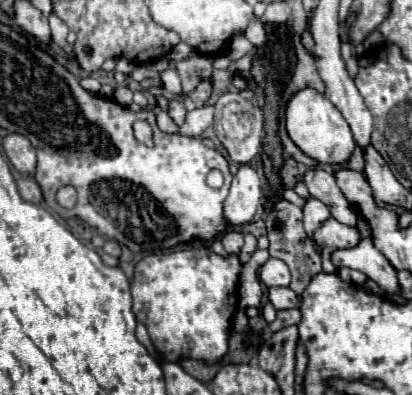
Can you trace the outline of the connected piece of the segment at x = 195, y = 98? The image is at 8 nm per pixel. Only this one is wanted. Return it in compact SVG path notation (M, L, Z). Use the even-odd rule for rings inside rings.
M210 80L200 82L200 86L188 94L188 98L190 98L190 100L186 100L186 102L184 102L186 110L200 108L200 106L210 98L210 92L212 92L212 88L210 88Z

